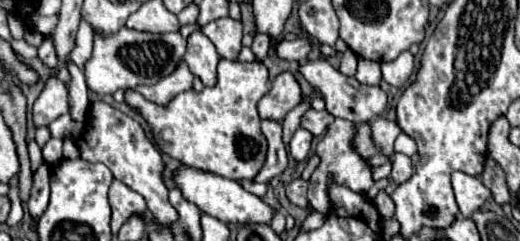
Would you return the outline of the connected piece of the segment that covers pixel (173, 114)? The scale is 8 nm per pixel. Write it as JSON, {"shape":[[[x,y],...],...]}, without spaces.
{"shape":[[[221,60],[217,68],[217,84],[213,88],[205,86],[201,92],[181,92],[167,108],[143,100],[135,90],[125,92],[125,102],[137,108],[151,124],[161,152],[201,172],[211,172],[231,180],[253,180],[267,154],[267,140],[259,128],[261,118],[257,114],[257,102],[267,92],[269,76],[261,62]]]}

